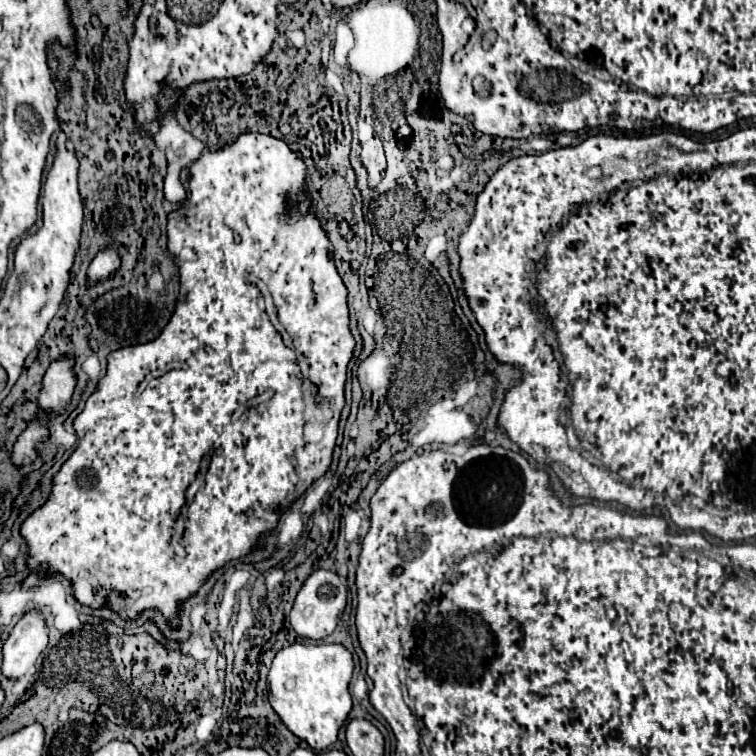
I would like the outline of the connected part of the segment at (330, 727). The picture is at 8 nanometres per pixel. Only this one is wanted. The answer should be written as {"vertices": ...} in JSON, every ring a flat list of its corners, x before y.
{"vertices":[[292,643,280,649,268,671,268,699,282,723,312,749,328,749,338,729,352,709,348,683,354,671,354,659,344,645,338,643]]}

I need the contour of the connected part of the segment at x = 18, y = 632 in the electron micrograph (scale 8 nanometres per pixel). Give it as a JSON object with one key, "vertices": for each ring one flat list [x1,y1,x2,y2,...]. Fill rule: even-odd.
{"vertices":[[30,609,12,629,4,643,2,673,10,679,24,677,36,663,36,657,48,645,48,629,40,611]]}

